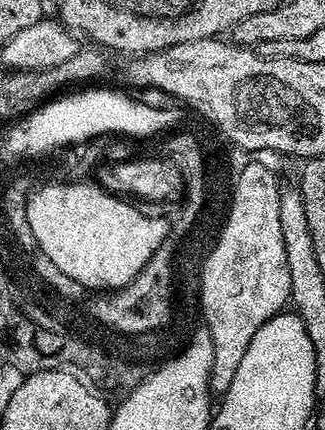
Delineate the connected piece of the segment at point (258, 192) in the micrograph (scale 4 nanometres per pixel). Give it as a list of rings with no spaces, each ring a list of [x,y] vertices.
[[[250,166],[238,186],[238,202],[234,202],[234,218],[230,218],[230,226],[226,226],[226,234],[222,234],[222,246],[214,250],[214,258],[210,258],[206,266],[206,291],[200,294],[202,301],[202,318],[204,328],[212,336],[212,372],[210,388],[215,395],[228,392],[228,384],[236,376],[240,360],[244,352],[248,352],[248,344],[252,344],[252,336],[260,332],[260,328],[268,320],[287,309],[290,299],[290,282],[288,259],[285,256],[284,237],[280,228],[280,200],[283,191],[279,180],[273,180],[262,166]]]

